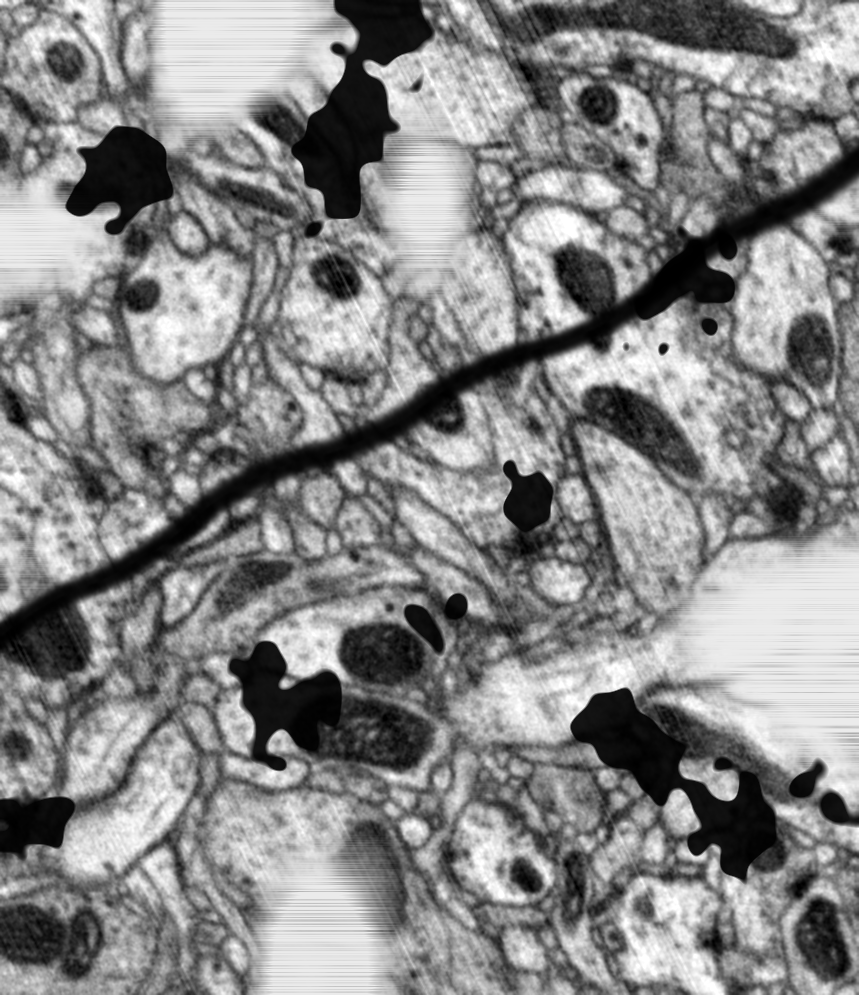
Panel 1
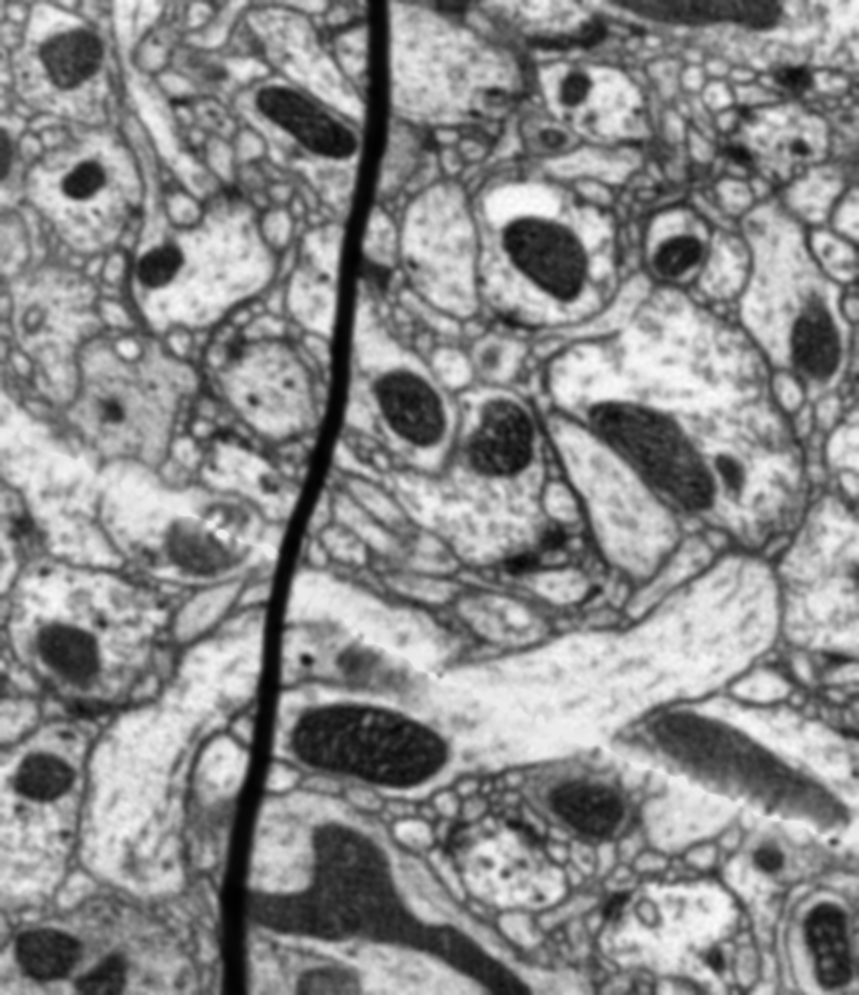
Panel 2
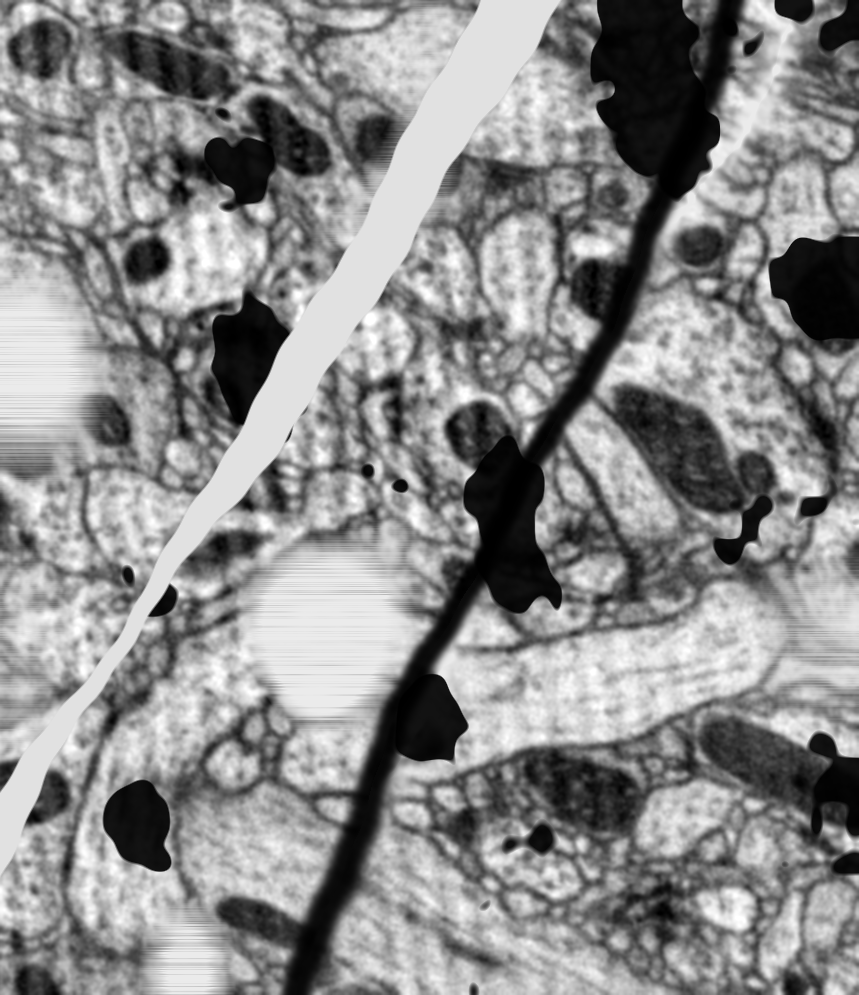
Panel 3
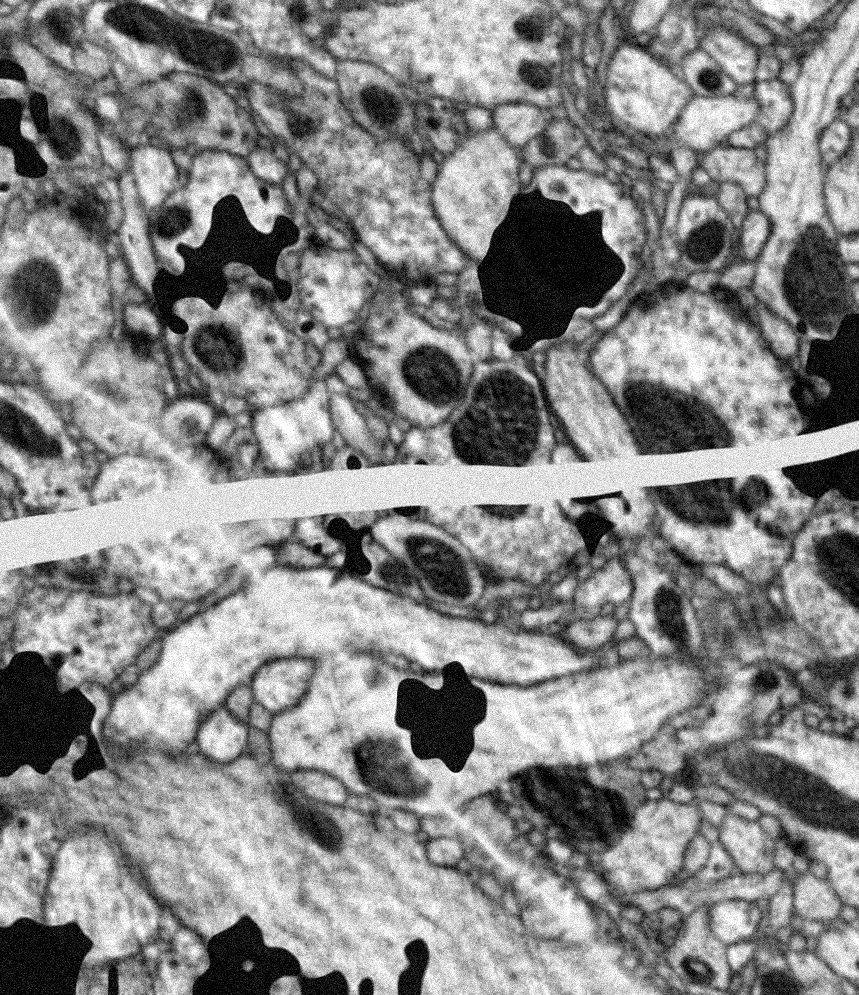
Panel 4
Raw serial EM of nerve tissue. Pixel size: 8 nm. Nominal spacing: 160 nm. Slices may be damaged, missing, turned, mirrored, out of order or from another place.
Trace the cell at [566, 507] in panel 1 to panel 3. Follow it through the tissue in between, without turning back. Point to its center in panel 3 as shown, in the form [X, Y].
[576, 489]

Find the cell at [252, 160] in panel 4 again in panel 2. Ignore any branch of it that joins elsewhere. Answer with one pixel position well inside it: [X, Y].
[278, 220]

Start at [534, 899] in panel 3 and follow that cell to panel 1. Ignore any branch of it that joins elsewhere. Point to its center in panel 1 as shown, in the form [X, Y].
[519, 944]

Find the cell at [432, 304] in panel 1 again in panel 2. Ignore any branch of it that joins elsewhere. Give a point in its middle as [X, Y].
[433, 320]

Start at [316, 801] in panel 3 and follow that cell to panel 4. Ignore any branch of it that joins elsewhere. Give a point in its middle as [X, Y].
[319, 787]

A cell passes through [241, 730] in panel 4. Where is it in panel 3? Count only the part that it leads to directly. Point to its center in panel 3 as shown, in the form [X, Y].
[233, 766]

